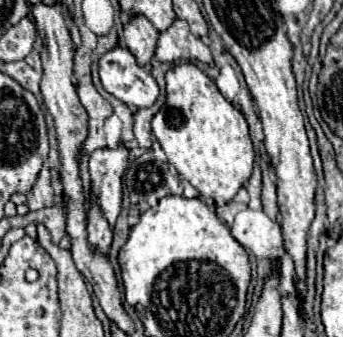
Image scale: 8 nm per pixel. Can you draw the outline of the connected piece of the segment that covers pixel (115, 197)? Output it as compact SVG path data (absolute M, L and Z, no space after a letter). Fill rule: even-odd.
M117 145L115 149L97 149L89 159L89 173L93 183L93 193L97 193L99 205L109 217L109 223L115 225L115 219L121 211L121 175L129 163L129 149Z

